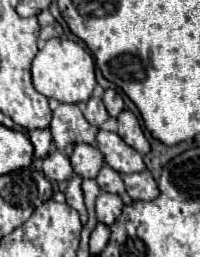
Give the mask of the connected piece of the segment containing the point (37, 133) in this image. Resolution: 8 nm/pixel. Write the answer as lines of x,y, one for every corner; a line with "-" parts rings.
44,128
44,130
30,130
30,140
34,144
34,156
36,158
44,158
50,150
50,142
52,142
52,136
50,136
50,130

